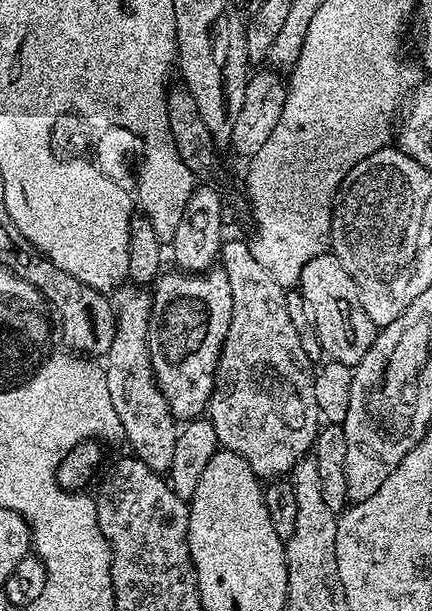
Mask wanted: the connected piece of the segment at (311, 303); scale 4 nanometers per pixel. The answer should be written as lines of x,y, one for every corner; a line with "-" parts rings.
332,254
316,256
303,268
299,291
317,331
322,353
329,360
346,364
348,368
355,367
363,354
371,350
379,329
375,322
371,322
371,318
367,318
359,290
351,274
343,270
343,262
339,262
339,258

